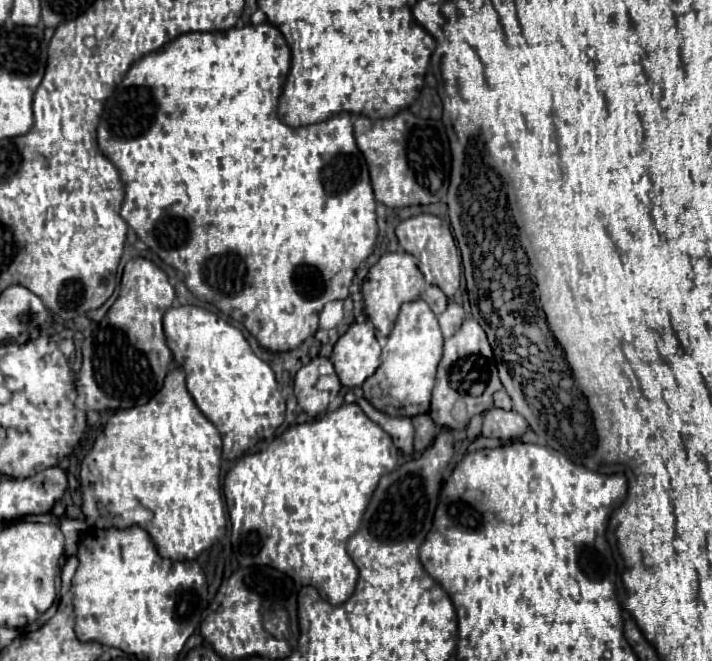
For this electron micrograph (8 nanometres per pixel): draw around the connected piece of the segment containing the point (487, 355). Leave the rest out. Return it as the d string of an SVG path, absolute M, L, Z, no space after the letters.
M468 318L460 330L444 342L444 356L438 366L428 416L436 426L462 430L474 414L482 414L492 406L492 394L500 388L502 382L498 378L494 352L486 338L486 332L474 318Z

